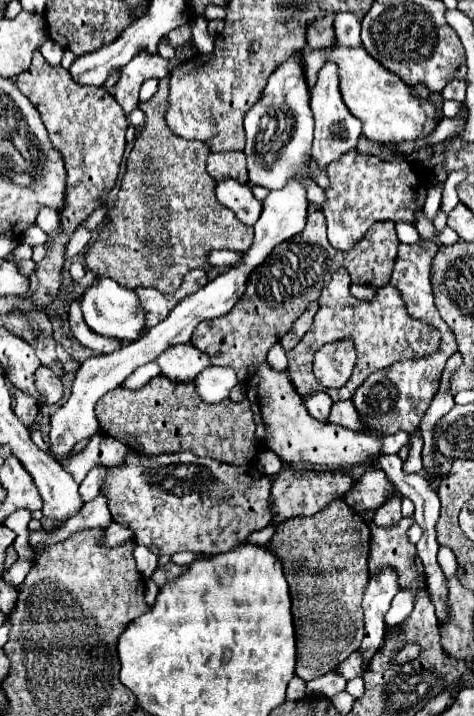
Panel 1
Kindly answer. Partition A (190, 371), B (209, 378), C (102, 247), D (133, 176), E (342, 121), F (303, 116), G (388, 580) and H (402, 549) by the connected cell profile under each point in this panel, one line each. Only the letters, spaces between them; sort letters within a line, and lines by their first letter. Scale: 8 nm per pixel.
A
B
C D
E
F
G
H

